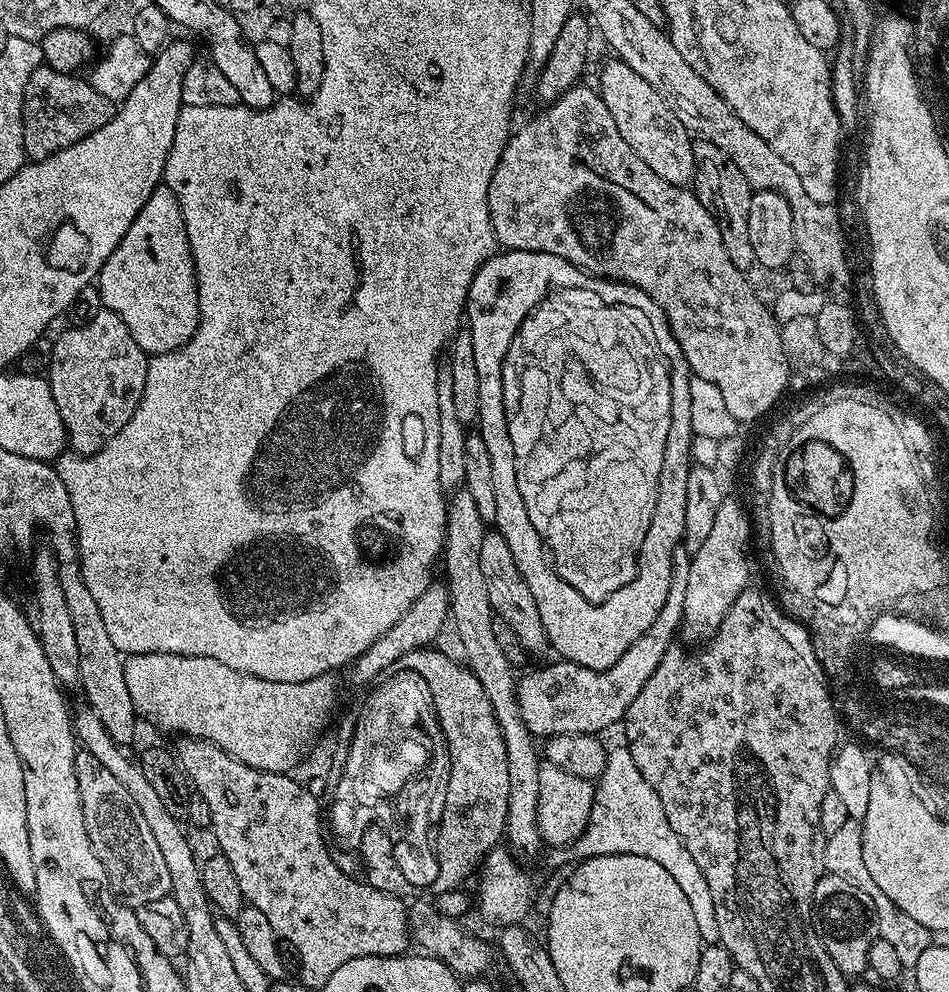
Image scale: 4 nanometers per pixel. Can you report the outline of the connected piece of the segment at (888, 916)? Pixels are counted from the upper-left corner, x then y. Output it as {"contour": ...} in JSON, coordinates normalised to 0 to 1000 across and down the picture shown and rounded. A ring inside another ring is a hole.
{"contour":[[[895,826],[884,835],[880,841],[875,841],[868,849],[868,877],[869,880],[891,885],[891,889],[902,889],[908,897],[908,901],[917,901],[917,909],[921,909],[921,917],[925,925],[926,947],[939,950],[946,966],[950,969],[954,978],[961,978],[967,970],[967,966],[975,961],[976,956],[983,953],[982,940],[972,929],[966,929],[964,925],[959,925],[955,917],[946,917],[934,901],[929,901],[929,896],[917,885],[917,877],[913,873],[913,868],[908,865],[908,837],[909,830],[904,827]]]}

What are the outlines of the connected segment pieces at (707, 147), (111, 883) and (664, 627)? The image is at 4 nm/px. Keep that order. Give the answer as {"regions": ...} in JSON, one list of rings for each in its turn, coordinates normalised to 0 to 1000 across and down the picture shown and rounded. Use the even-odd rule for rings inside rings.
{"regions":[[[[734,140],[730,144],[731,167],[733,175],[731,178],[731,193],[740,208],[754,222],[757,236],[761,236],[761,248],[765,248],[765,256],[769,264],[782,275],[787,275],[788,271],[797,266],[795,248],[790,248],[790,200],[795,193],[786,183],[786,175],[752,147],[752,143],[744,143]]],[[[81,757],[78,764],[78,780],[82,784],[82,800],[86,804],[86,825],[95,853],[114,882],[114,894],[130,910],[136,913],[166,909],[166,905],[178,902],[179,876],[166,858],[158,833],[150,826],[141,804],[137,799],[99,764],[99,760]]],[[[721,551],[710,554],[708,574],[706,575],[706,595],[702,598],[702,607],[689,623],[689,631],[647,671],[639,675],[622,675],[609,671],[600,665],[587,664],[586,669],[577,669],[566,677],[556,677],[547,682],[544,691],[544,703],[552,730],[566,744],[576,744],[588,740],[632,740],[635,734],[644,730],[652,731],[658,725],[660,716],[672,696],[685,685],[685,679],[693,673],[708,643],[721,628],[721,608],[723,607],[723,586],[727,584],[727,567],[729,557]]]]}

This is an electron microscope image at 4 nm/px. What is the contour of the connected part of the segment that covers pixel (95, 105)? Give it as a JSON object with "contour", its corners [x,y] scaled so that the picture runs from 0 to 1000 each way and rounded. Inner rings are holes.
{"contour":[[[43,67],[27,79],[23,119],[25,120],[25,156],[31,162],[53,159],[78,143],[86,143],[91,135],[107,131],[122,117],[123,106],[112,95],[103,95],[87,76],[62,73]]]}

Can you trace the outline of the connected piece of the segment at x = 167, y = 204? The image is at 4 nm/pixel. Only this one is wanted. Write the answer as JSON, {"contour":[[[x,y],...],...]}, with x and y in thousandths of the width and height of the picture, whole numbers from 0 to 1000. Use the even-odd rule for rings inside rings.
{"contour":[[[175,188],[163,190],[154,208],[145,212],[145,220],[137,224],[137,232],[133,232],[129,244],[124,244],[120,256],[112,260],[103,279],[103,289],[106,307],[124,317],[129,325],[133,325],[133,333],[137,333],[141,345],[145,345],[145,349],[150,349],[157,360],[185,355],[200,345],[211,327],[207,266],[202,263],[202,249],[198,243],[190,205]]]}

